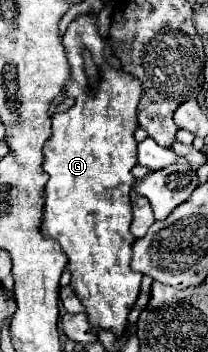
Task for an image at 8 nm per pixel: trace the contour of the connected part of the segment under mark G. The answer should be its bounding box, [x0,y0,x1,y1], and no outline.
[43,16,141,336]

